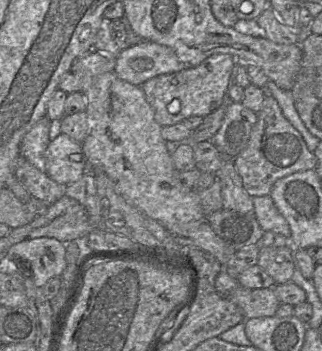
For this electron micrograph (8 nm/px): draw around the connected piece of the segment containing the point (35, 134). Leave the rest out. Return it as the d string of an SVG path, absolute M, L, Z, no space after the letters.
M46 116L38 121L22 138L20 155L42 172L46 172L45 152L50 143L51 120Z

